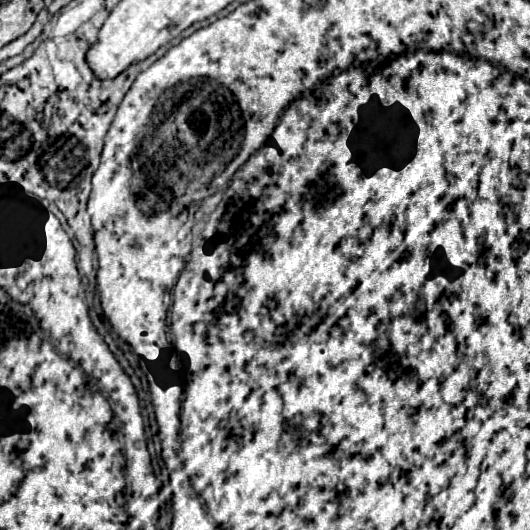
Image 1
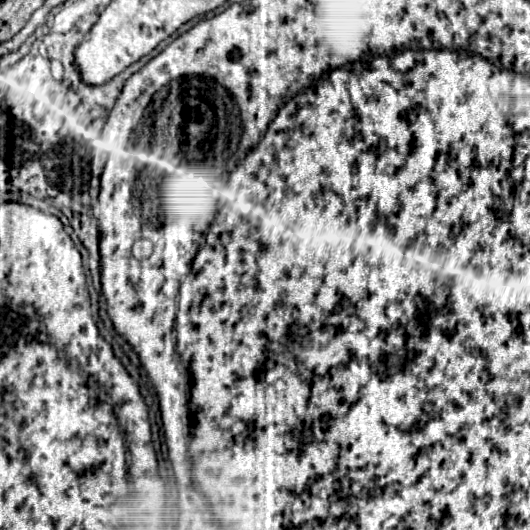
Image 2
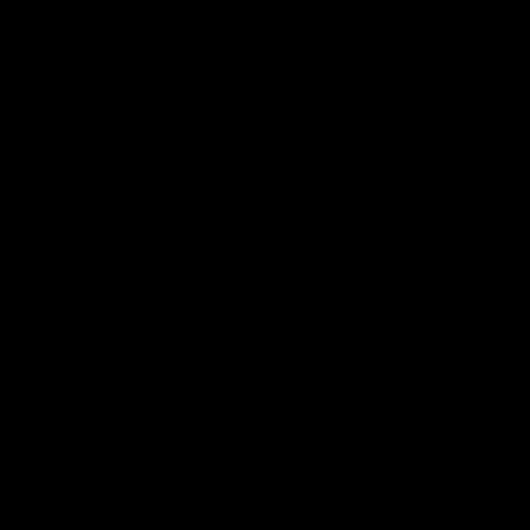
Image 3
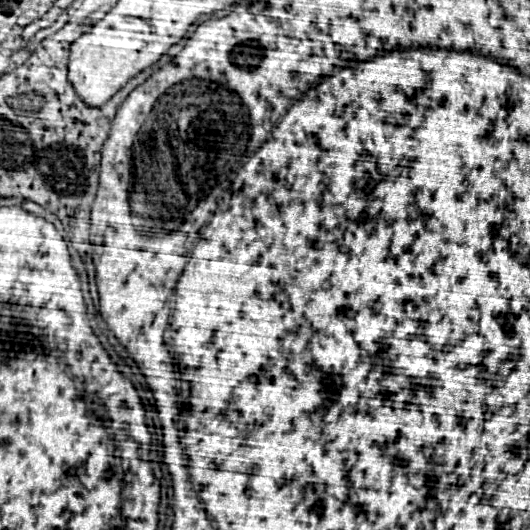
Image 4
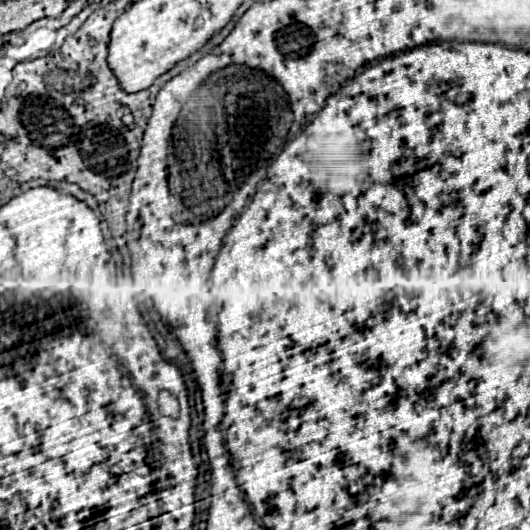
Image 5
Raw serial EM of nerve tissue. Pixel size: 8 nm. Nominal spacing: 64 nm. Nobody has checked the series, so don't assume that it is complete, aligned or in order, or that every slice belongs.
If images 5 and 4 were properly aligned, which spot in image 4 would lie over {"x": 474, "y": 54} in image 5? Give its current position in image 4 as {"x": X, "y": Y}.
{"x": 431, "y": 60}

